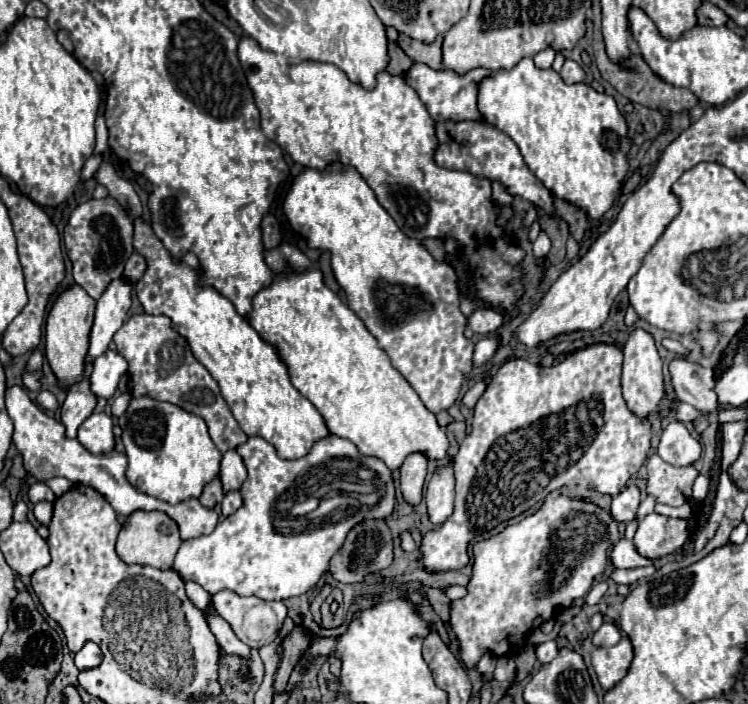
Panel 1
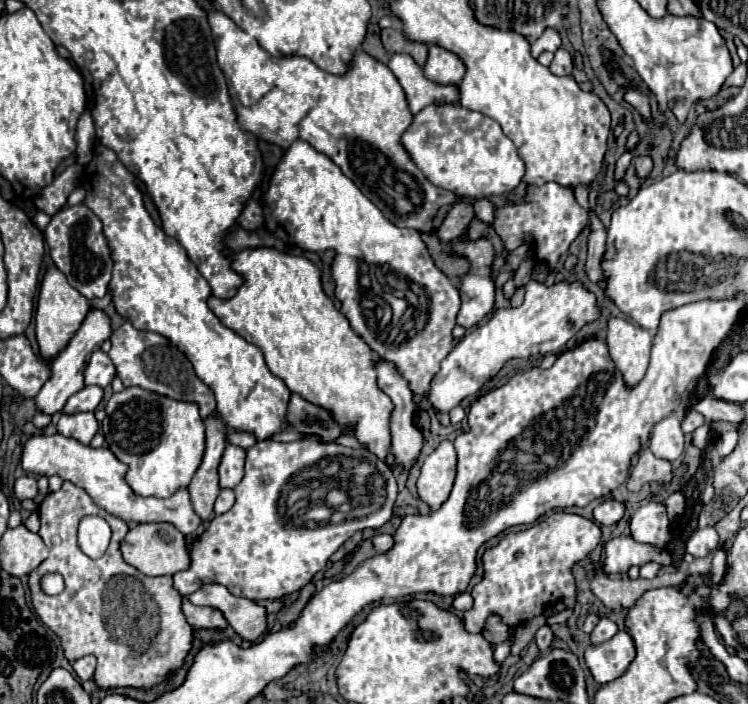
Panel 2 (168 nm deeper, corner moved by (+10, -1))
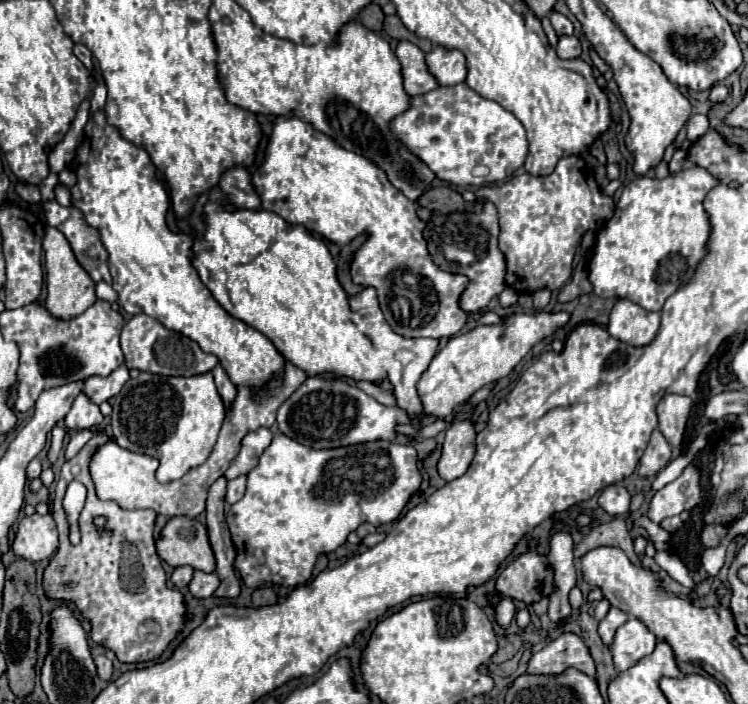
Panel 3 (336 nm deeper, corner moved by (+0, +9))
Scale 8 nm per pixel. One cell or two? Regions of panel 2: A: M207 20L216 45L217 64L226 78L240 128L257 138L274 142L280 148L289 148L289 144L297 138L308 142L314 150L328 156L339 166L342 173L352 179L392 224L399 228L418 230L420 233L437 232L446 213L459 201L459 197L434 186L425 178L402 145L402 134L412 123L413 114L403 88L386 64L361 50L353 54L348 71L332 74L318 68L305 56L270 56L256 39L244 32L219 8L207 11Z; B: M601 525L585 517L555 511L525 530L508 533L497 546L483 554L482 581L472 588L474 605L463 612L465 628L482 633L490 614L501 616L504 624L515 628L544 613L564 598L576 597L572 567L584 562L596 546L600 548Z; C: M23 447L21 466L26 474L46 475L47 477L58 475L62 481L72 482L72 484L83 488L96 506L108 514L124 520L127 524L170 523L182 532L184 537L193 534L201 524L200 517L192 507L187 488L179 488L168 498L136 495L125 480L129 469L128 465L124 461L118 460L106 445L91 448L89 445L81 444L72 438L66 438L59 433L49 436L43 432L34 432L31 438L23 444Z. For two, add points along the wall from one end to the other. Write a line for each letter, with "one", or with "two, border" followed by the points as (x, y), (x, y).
A: one
B: one
C: one

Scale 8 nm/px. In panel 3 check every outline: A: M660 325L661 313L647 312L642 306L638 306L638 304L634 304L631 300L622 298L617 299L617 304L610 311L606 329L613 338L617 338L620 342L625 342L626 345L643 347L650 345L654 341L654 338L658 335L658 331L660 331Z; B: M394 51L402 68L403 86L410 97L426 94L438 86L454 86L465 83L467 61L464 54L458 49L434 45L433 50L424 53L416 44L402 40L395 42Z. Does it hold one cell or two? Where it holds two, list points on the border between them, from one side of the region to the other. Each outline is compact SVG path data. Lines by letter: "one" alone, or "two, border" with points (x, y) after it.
A: one
B: two, border (425, 53), (425, 64), (439, 85)

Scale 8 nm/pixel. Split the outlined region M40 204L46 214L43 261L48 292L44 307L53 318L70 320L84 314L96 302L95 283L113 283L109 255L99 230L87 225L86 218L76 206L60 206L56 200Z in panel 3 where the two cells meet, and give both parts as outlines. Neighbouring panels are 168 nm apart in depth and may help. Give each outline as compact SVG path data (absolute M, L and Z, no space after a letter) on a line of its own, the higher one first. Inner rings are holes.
M56 200L40 204L46 214L46 226L58 229L58 231L64 234L64 237L66 237L66 240L68 240L72 248L72 252L74 252L76 261L78 261L82 269L89 274L92 281L94 281L94 283L106 282L106 284L112 284L113 278L108 265L109 255L100 238L99 230L87 225L83 213L74 205L67 207L60 206Z
M45 227L43 238L43 261L45 284L48 290L45 308L56 319L70 320L84 314L96 302L95 283L76 258L72 248L62 232L53 227Z

